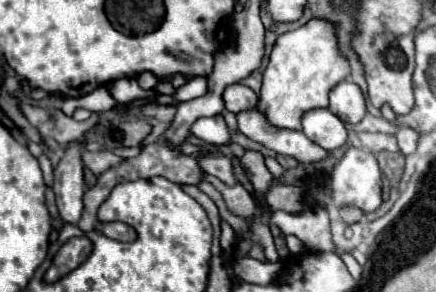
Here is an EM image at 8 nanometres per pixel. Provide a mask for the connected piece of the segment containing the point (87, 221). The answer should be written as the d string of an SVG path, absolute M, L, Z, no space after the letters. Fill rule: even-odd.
M152 143L152 145L146 145L142 149L142 153L134 159L124 159L120 165L112 167L110 171L102 173L96 181L96 185L92 189L88 189L84 193L84 213L78 222L78 227L85 233L88 233L92 230L97 230L107 237L112 237L112 239L119 240L121 242L133 242L137 238L137 234L134 231L104 231L108 229L103 222L96 219L96 211L98 207L108 199L110 191L118 185L118 183L124 183L124 181L138 181L138 179L148 179L148 177L166 177L168 181L172 183L178 183L178 185L198 185L204 177L204 171L200 168L200 157L204 156L204 153L196 153L192 155L184 155L178 153L178 151L172 151L160 143Z

